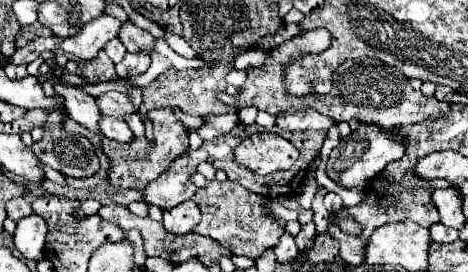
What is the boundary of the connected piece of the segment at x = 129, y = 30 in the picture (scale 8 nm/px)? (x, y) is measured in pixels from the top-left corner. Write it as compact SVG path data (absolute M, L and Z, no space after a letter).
M125 21L121 25L119 39L127 47L127 51L131 51L131 53L135 53L135 49L151 51L151 43L153 43L153 35L143 31L143 29L139 29L133 21Z

